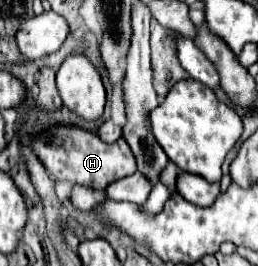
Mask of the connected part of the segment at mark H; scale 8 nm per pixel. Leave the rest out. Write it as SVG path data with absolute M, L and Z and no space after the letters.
M61 125L61 135L57 133L59 127L51 127L51 135L49 131L45 131L37 135L33 141L33 151L39 155L41 163L55 179L87 185L91 189L105 189L109 183L129 177L131 173L137 171L135 157L123 139L107 145L99 139L97 133L89 133L77 127L63 127L63 125Z

